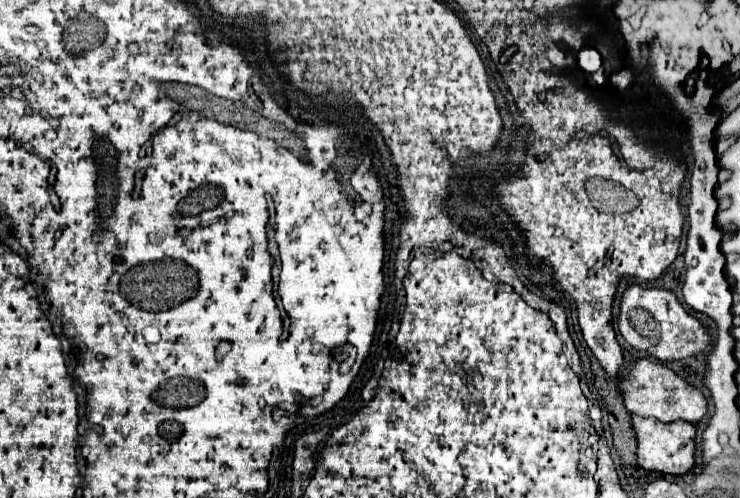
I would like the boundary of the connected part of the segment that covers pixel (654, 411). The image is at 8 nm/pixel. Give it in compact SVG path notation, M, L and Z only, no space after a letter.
M640 358L632 364L628 376L618 380L618 392L624 398L624 406L632 414L640 416L652 416L660 422L674 422L678 418L688 422L700 422L706 414L706 400L702 392L694 386L690 386L686 380L682 380L674 370L670 370L664 364L658 364L648 358Z

